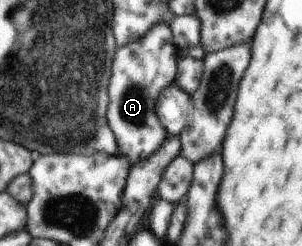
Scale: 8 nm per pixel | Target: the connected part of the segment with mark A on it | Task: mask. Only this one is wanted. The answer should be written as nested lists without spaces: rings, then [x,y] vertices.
[[[165,22],[154,25],[141,40],[118,49],[108,87],[107,117],[117,140],[118,151],[126,155],[132,165],[153,155],[168,136],[156,114],[156,99],[164,87],[175,81],[180,51],[169,24]]]

